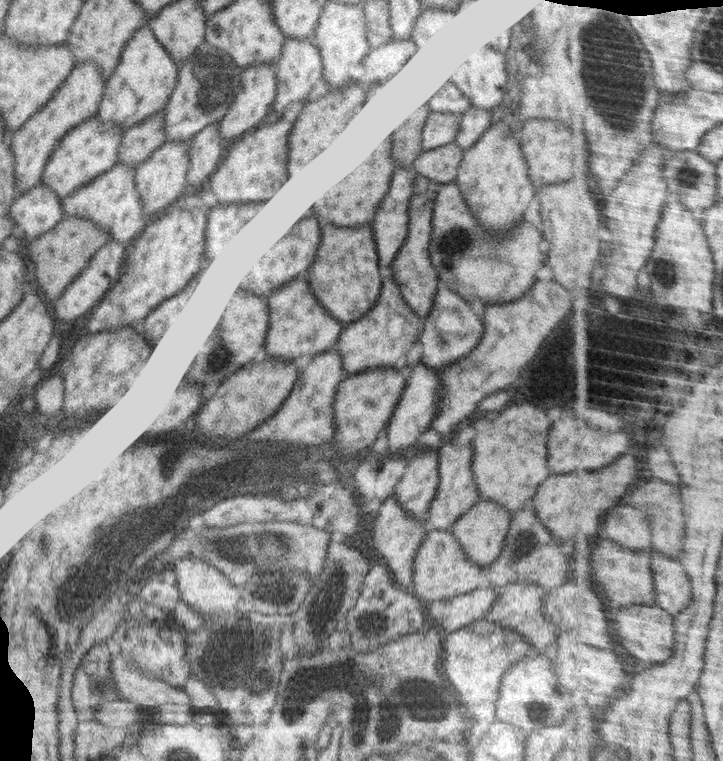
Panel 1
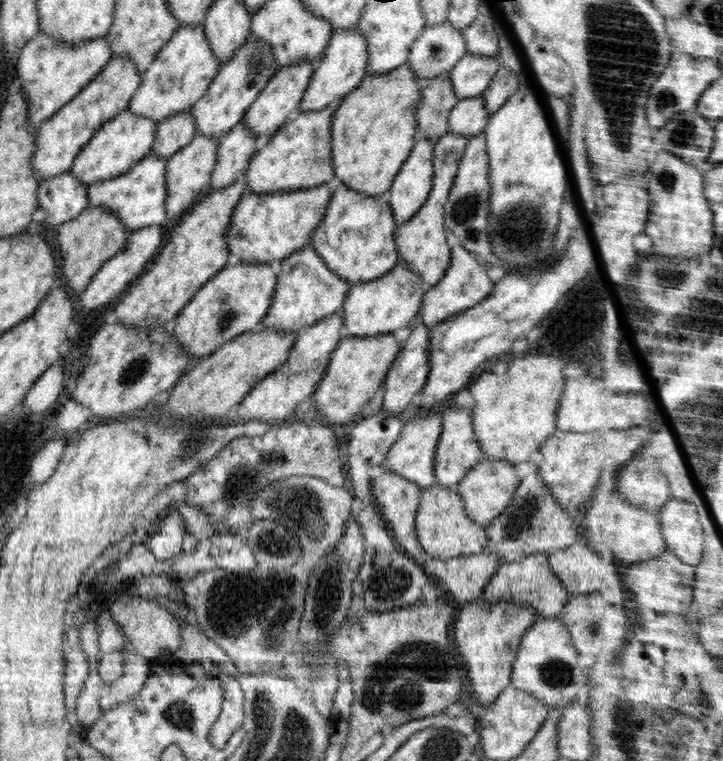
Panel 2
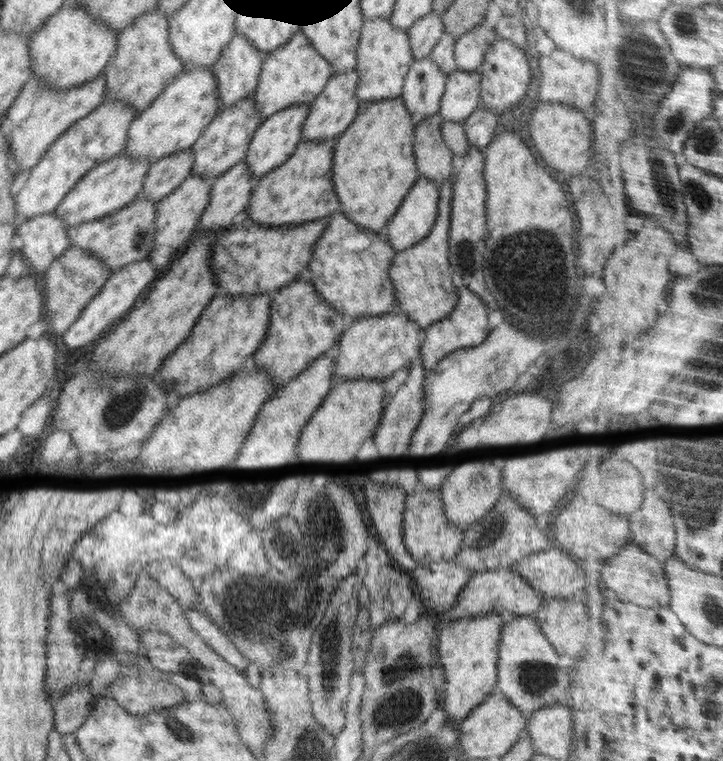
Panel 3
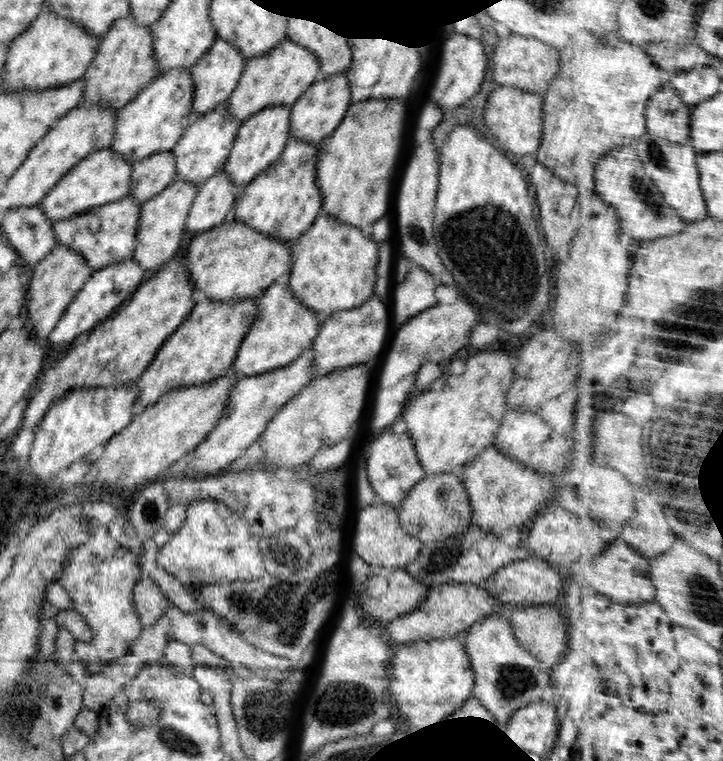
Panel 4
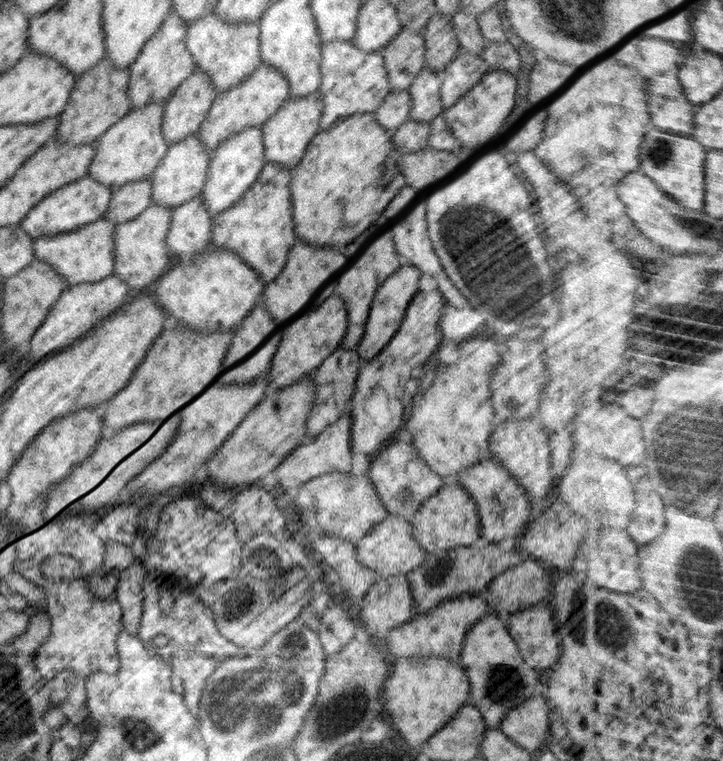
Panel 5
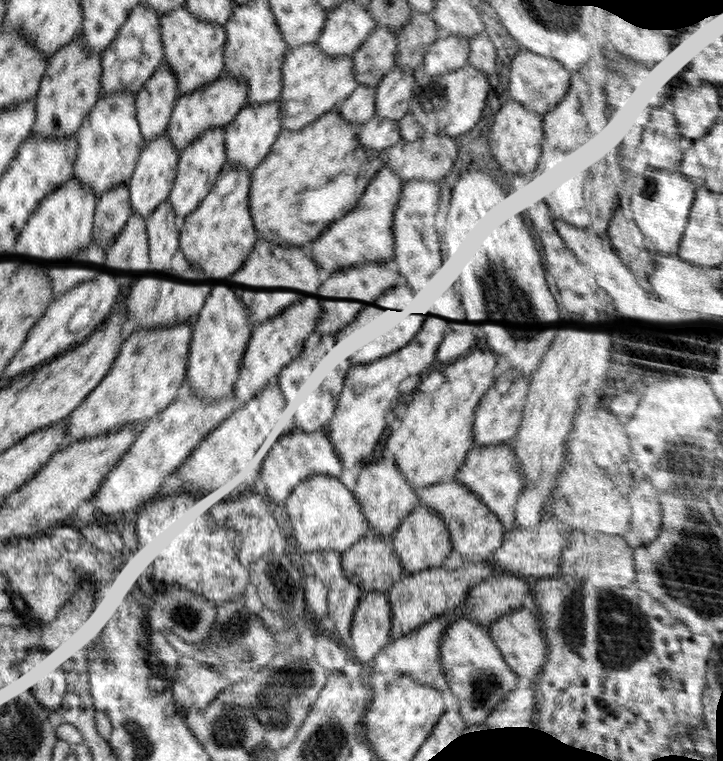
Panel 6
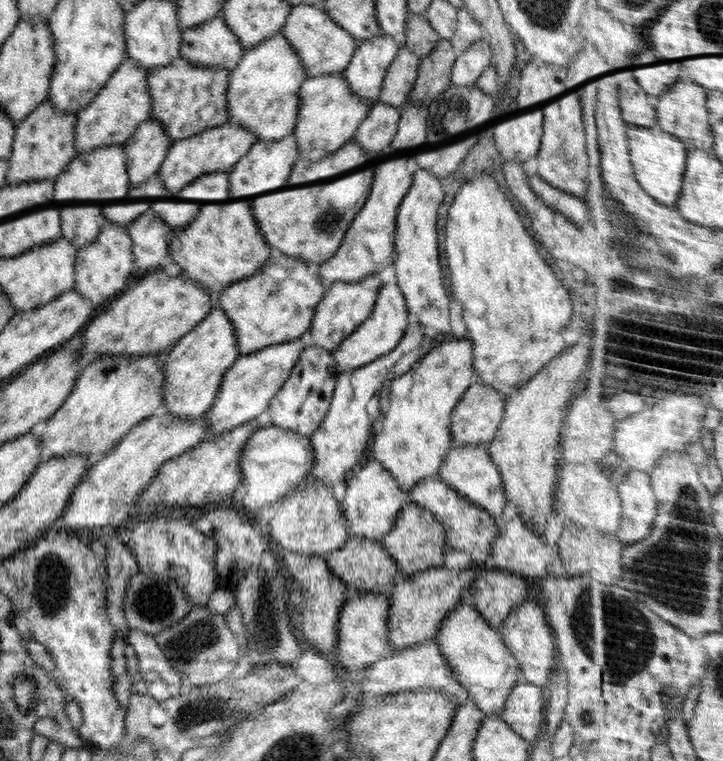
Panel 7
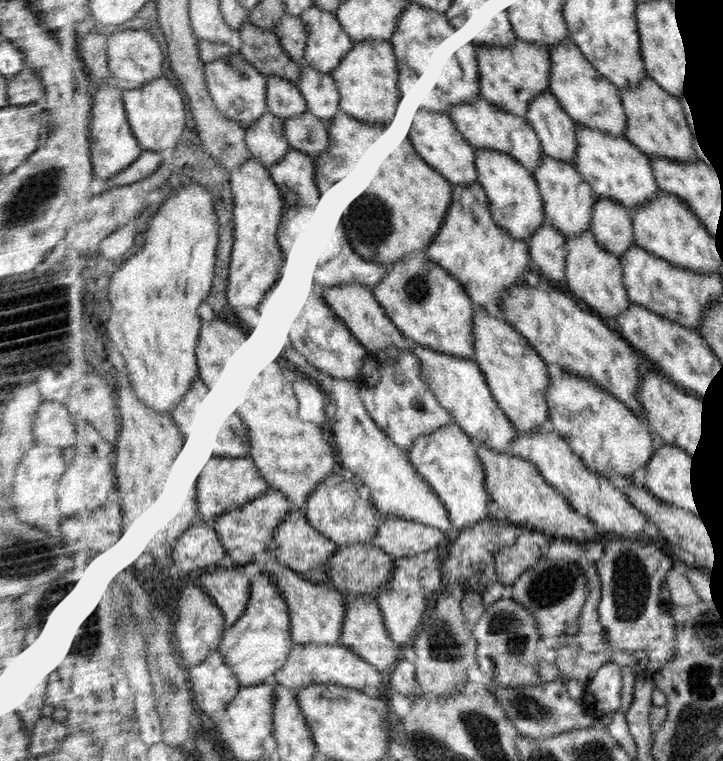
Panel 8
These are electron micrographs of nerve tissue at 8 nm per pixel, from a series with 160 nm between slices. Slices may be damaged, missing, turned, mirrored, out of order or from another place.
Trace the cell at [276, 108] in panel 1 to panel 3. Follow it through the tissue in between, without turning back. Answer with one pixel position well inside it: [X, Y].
[337, 106]

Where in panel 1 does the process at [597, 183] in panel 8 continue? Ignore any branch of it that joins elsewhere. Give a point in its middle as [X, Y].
[147, 76]

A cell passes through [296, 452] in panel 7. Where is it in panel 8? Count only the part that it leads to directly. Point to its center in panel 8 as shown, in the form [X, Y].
[448, 460]

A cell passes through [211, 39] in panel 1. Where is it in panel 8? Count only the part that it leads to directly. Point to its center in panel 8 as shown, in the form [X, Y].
[481, 126]

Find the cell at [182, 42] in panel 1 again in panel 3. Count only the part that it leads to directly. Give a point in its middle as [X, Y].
[239, 68]

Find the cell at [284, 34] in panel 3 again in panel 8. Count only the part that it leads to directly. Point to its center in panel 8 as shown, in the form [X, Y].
[510, 78]

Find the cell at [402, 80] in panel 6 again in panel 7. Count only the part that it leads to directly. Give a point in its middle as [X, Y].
[412, 133]

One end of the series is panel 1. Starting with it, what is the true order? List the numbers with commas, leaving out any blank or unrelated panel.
1, 2, 3, 4, 5, 6, 7, 8

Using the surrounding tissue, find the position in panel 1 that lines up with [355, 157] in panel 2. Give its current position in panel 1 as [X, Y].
[326, 204]

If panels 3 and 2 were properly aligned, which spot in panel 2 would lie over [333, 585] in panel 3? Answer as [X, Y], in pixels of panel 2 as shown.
[319, 580]

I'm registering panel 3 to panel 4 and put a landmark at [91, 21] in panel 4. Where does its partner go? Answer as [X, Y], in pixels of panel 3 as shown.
[95, 38]

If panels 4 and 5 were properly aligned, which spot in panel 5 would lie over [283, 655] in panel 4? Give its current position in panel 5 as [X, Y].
[255, 644]

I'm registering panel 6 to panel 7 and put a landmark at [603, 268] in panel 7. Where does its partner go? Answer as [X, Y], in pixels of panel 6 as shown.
[590, 298]

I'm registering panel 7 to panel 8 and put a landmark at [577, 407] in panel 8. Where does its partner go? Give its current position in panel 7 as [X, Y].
[104, 413]

